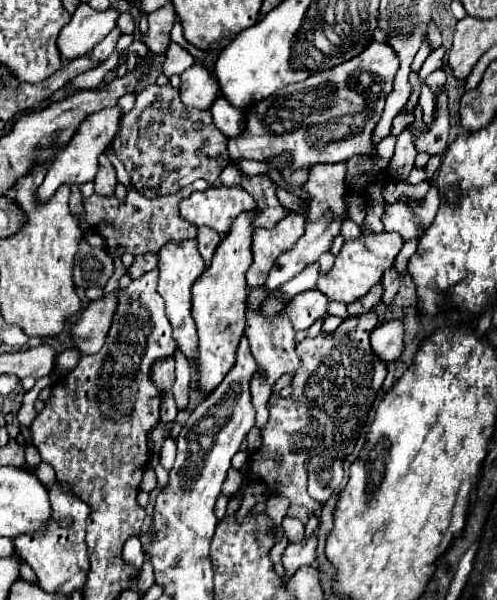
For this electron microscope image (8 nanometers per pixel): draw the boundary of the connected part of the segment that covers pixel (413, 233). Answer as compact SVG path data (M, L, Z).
M403 201L387 205L387 209L383 213L383 225L385 225L385 231L401 233L401 237L405 241L419 239L423 235L423 231L425 231L419 223L413 221L413 213L411 213L409 205L403 203Z

